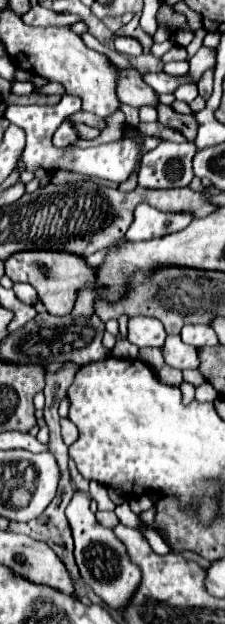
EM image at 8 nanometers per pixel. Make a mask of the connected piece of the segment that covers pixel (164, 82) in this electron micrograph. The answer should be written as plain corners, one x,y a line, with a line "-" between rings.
156,72
156,74
144,74
144,82
154,88
158,94
172,94
178,86
182,84
194,84
194,80
190,80
190,74
182,74
182,76
174,76
174,74
166,74
166,72

